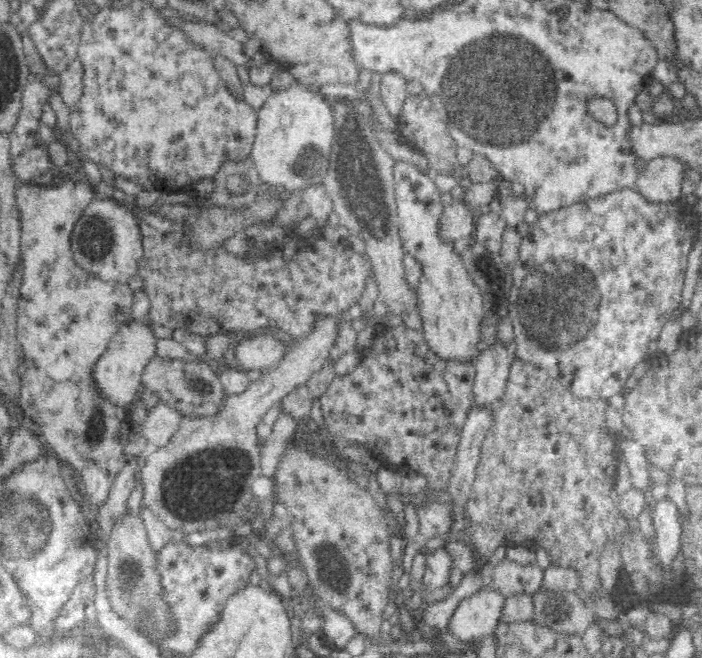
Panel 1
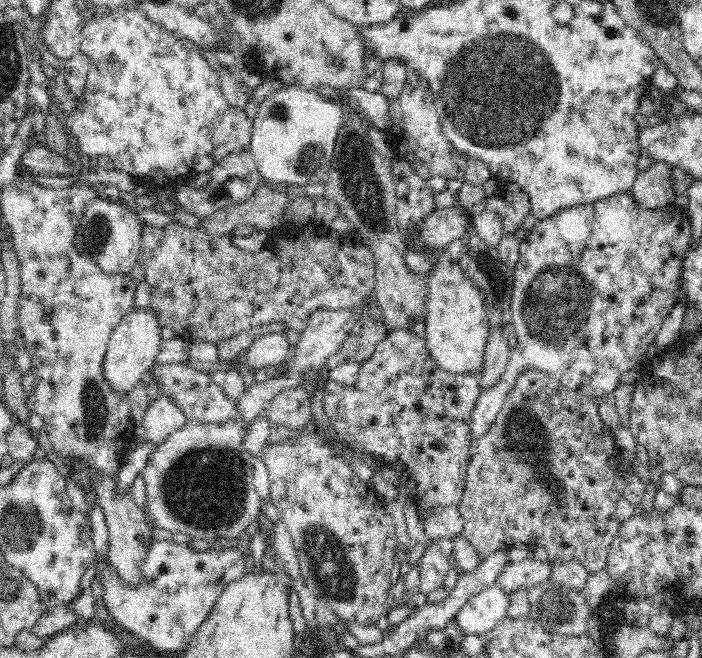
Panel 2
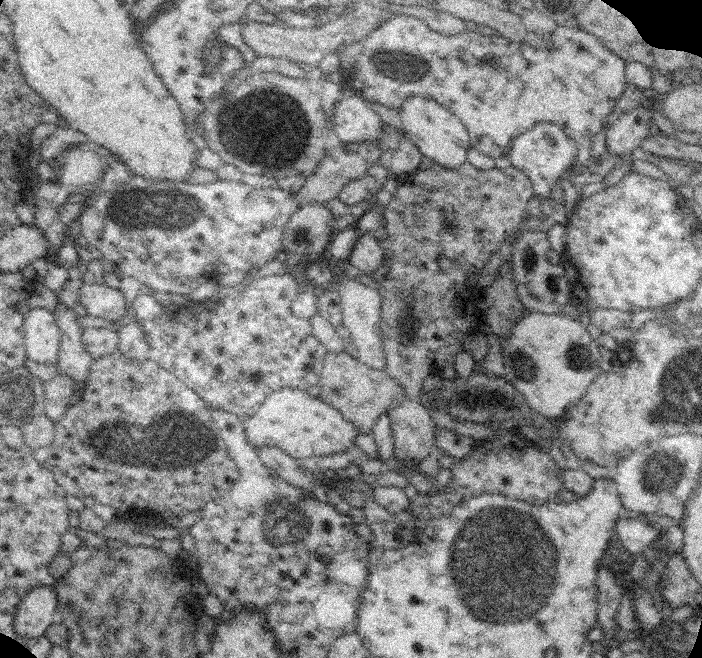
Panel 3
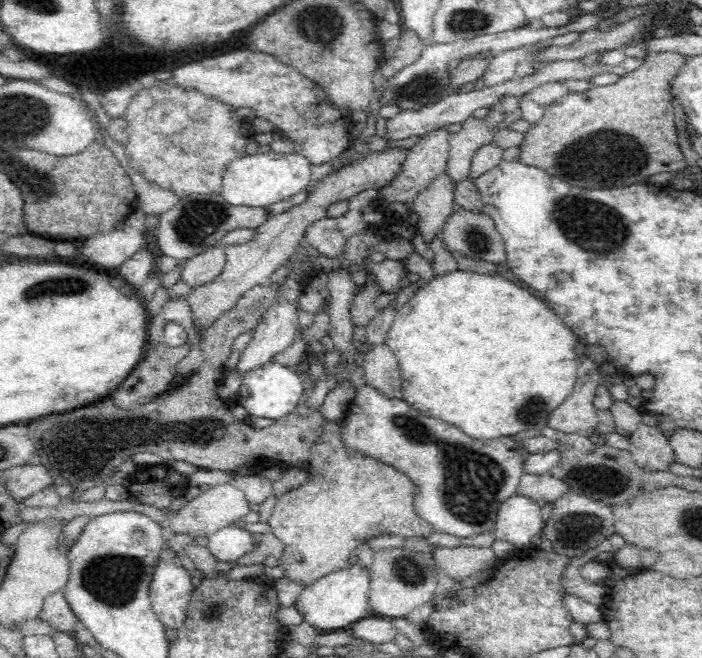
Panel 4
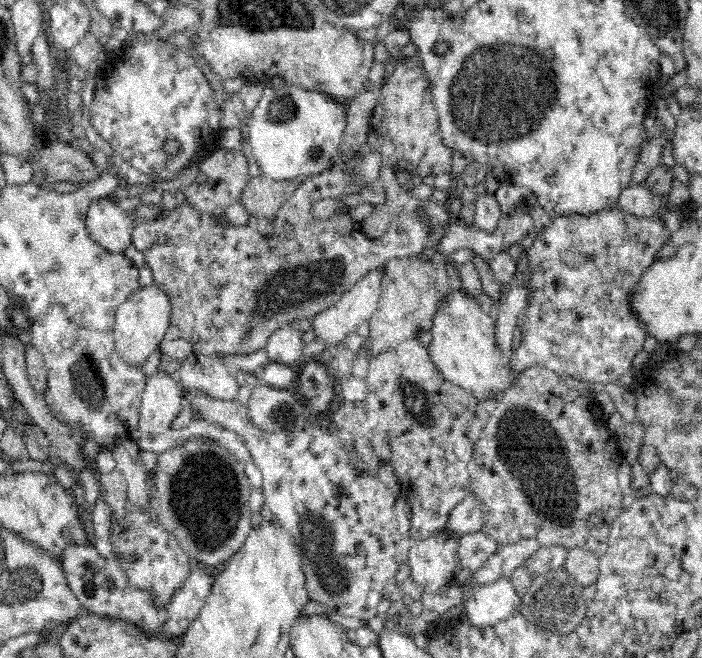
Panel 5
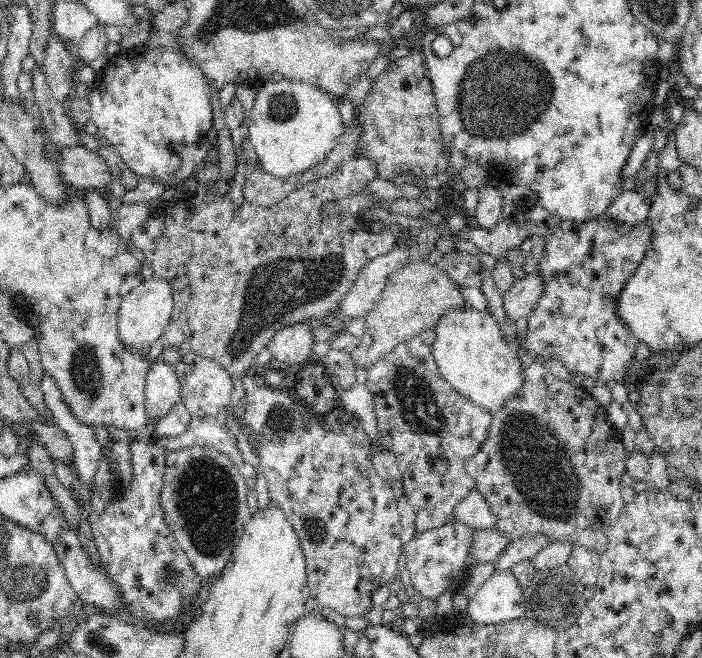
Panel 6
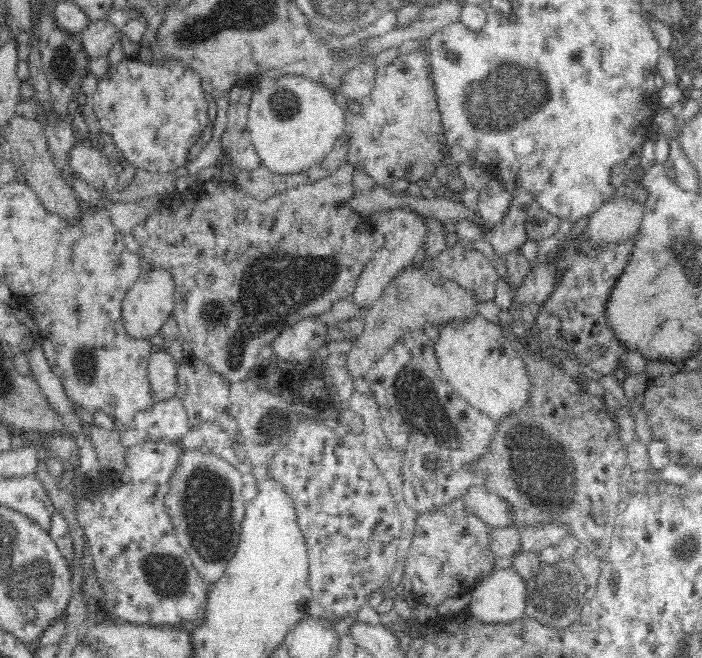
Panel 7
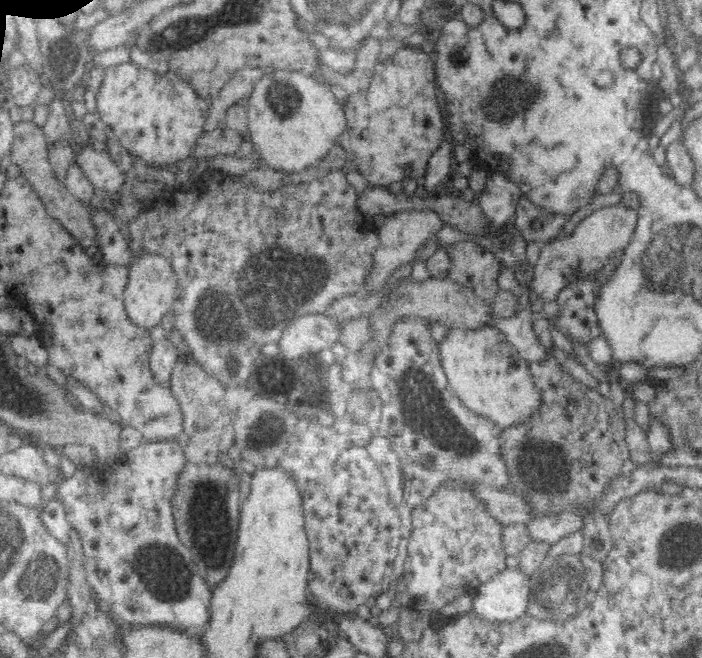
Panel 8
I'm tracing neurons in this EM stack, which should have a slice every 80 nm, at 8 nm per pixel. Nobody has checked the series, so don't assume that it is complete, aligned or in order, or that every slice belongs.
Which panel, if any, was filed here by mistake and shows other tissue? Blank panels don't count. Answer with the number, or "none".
4

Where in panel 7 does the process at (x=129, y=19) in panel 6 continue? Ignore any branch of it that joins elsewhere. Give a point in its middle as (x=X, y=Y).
(x=94, y=2)

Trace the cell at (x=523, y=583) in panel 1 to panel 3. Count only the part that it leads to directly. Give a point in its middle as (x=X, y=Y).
(x=58, y=393)

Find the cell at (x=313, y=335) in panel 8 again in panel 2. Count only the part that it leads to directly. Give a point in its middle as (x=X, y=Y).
(x=272, y=350)

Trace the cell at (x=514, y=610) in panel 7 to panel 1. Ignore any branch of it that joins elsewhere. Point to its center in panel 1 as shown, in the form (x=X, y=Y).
(x=478, y=616)

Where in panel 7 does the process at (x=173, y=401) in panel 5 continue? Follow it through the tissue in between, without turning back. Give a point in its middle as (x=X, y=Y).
(x=163, y=374)

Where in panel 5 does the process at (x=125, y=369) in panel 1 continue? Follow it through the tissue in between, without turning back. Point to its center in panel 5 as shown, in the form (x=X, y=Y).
(x=141, y=322)

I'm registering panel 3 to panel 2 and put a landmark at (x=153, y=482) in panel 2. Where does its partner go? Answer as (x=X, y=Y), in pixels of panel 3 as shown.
(x=296, y=85)

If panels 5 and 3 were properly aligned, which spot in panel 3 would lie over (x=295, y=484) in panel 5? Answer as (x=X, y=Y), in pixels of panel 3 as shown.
(x=234, y=213)

